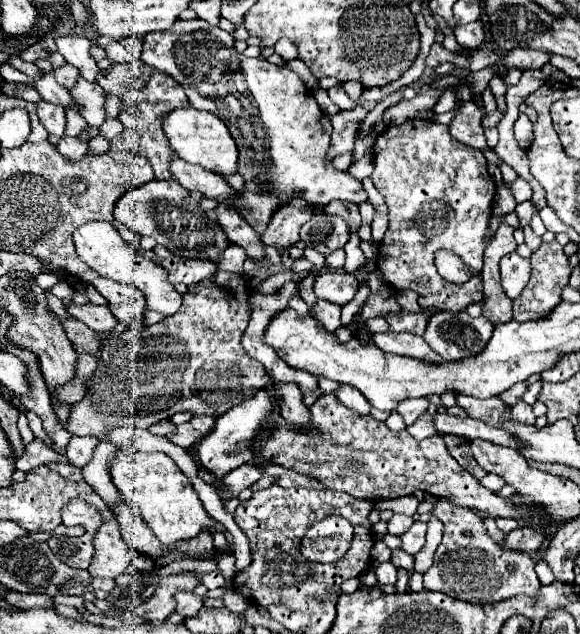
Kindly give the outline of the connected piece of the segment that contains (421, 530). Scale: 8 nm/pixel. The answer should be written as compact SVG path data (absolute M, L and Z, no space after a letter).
M414 521L414 525L400 537L400 541L402 541L400 549L404 549L410 555L416 555L424 547L424 541L426 541L426 523Z

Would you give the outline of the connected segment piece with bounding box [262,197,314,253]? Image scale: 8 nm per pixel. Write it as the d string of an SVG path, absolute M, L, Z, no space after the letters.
M294 197L290 205L278 209L268 223L266 233L262 235L264 245L272 245L282 253L282 249L288 249L298 243L298 231L300 227L312 217L313 206L310 207L302 197Z

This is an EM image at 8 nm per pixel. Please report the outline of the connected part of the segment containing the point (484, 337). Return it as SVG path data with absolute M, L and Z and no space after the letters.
M438 311L428 319L424 341L444 359L476 355L492 337L494 325L486 317L470 317L466 311Z

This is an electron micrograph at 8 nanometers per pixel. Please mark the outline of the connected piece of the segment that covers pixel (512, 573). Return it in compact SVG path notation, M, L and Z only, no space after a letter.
M438 501L432 515L442 521L444 535L434 553L434 565L424 573L424 589L442 591L468 603L496 603L520 593L534 595L540 589L532 557L528 553L502 549L488 535L482 517L476 511L458 507L450 501Z

